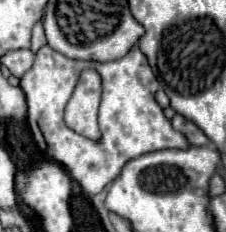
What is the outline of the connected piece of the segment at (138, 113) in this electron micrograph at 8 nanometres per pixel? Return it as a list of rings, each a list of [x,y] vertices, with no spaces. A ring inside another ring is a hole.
[[[43,46],[37,54],[35,54],[35,64],[31,66],[31,70],[21,78],[21,88],[27,96],[27,106],[29,106],[29,114],[27,114],[27,122],[31,132],[41,140],[41,148],[43,152],[55,160],[57,164],[61,164],[69,176],[73,180],[77,180],[83,188],[85,194],[99,194],[103,192],[115,178],[117,174],[123,170],[125,162],[137,158],[139,154],[147,154],[147,152],[155,152],[155,150],[163,150],[163,148],[187,148],[187,140],[183,134],[175,132],[171,122],[165,118],[163,108],[157,104],[155,100],[155,92],[159,90],[159,80],[155,78],[153,70],[147,64],[145,54],[139,50],[139,46],[133,46],[129,50],[127,56],[113,60],[113,62],[83,62],[83,60],[71,60],[55,50],[51,50],[49,46]],[[83,70],[97,70],[101,76],[101,84],[103,84],[103,94],[101,94],[101,106],[99,106],[99,130],[103,132],[99,140],[89,140],[77,132],[71,132],[71,128],[65,126],[63,120],[63,110],[67,100],[71,98],[71,92],[75,90],[79,76]]]

